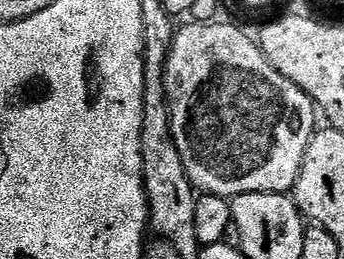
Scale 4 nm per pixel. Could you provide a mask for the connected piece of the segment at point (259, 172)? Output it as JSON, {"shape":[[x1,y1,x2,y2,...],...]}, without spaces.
{"shape":[[221,20,214,21,212,24,192,24,193,26,185,26,176,31,173,36,173,48,169,53,169,63,165,67,165,84,169,87,169,112,173,116,173,135,175,136,175,144,179,148,179,156,183,156,183,164,187,168,187,176,190,180,193,181,194,187,201,194,218,194,221,198,227,199,235,199,239,197,241,194,246,194,247,192,267,192,268,194,289,194,290,191,294,189,297,185,297,178,301,174,301,169,303,168,303,164,305,163,305,157,307,156,307,152,309,151,309,145,313,143,313,135,318,133,319,125,317,126,317,118,319,122,319,114,315,109,315,103,312,98,308,98,308,96,299,89,296,84,292,83,291,80,287,78,287,76,283,76,282,72,276,70,275,67,265,58,265,54,261,49,260,45,256,41,253,42,248,38,247,35,244,34,243,31,240,30,237,26,224,26,221,23]]}

